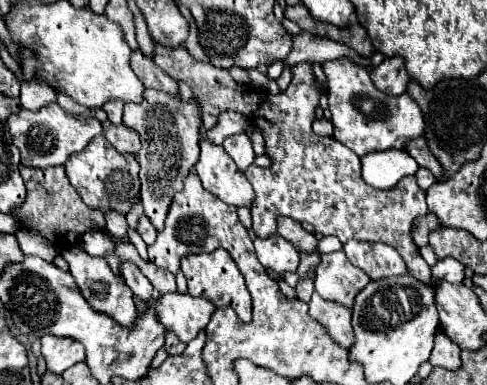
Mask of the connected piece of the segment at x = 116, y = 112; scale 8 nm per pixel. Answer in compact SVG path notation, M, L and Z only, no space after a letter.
M105 102L103 110L107 112L107 116L113 124L117 124L117 120L119 120L119 124L123 124L123 106L125 106L123 102Z

